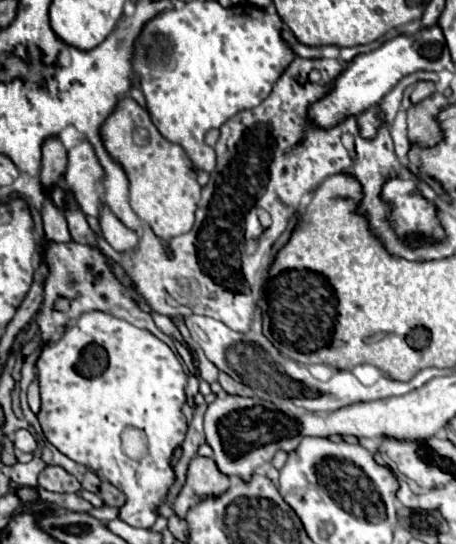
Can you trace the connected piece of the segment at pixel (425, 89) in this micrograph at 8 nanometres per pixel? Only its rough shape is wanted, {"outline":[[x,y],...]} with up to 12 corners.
{"outline":[[419,81],[411,93],[411,101],[417,103],[435,91],[433,83]]}

